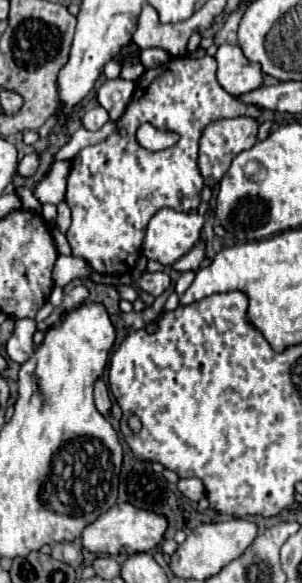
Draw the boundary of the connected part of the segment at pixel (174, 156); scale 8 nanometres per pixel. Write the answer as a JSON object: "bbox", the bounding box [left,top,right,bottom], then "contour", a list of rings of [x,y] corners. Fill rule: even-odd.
{"bbox":[65,54,263,276],"contour":[[[207,54],[203,58],[177,56],[159,68],[145,70],[145,74],[137,80],[133,98],[125,114],[117,122],[117,132],[113,132],[99,144],[83,148],[71,160],[71,174],[67,180],[65,200],[71,208],[71,218],[73,218],[67,230],[67,240],[71,244],[73,256],[85,258],[87,264],[99,274],[121,276],[121,274],[131,272],[141,254],[145,228],[157,210],[173,208],[177,212],[193,212],[201,204],[201,190],[205,184],[203,184],[203,174],[199,170],[197,158],[199,158],[199,138],[203,136],[203,130],[211,122],[217,122],[223,118],[239,118],[239,116],[249,116],[249,118],[259,120],[263,116],[263,108],[255,104],[239,102],[237,96],[227,94],[227,90],[219,86],[215,78],[215,58],[213,56],[207,56]],[[137,122],[149,122],[155,128],[177,132],[181,140],[167,150],[147,152],[135,140]]]}

